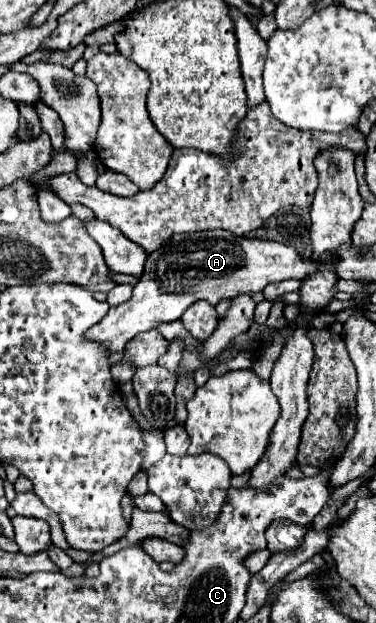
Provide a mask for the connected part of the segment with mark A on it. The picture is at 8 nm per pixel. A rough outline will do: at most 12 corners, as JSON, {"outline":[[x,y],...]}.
{"outline":[[223,229],[147,255],[127,303],[87,331],[121,353],[199,299],[263,291],[315,265]]}

